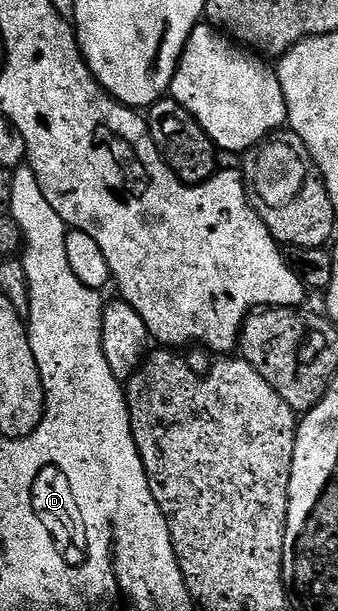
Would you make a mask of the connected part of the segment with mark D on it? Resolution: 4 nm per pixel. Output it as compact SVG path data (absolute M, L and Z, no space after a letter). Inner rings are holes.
M44 463L44 467L36 467L32 483L28 483L28 511L32 511L32 519L44 527L44 535L48 535L48 547L56 551L56 559L60 559L68 571L84 571L84 567L92 563L92 539L88 539L84 507L80 507L80 499L76 499L76 487L72 487L72 479L68 479L68 471L64 471L60 463Z

